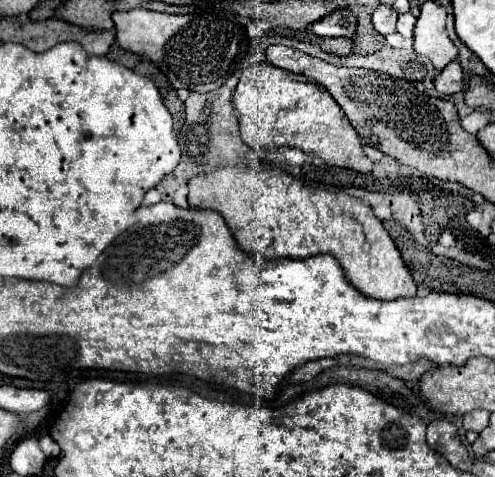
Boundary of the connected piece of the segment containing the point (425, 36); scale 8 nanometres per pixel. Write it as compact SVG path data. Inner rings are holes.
M426 1L420 7L420 17L414 25L414 51L430 57L438 71L458 57L458 49L446 35L446 11L436 1Z

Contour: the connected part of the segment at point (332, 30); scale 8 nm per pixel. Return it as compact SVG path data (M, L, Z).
M336 9L326 17L318 19L310 25L312 33L318 37L348 37L352 39L356 33L356 17L348 9Z

